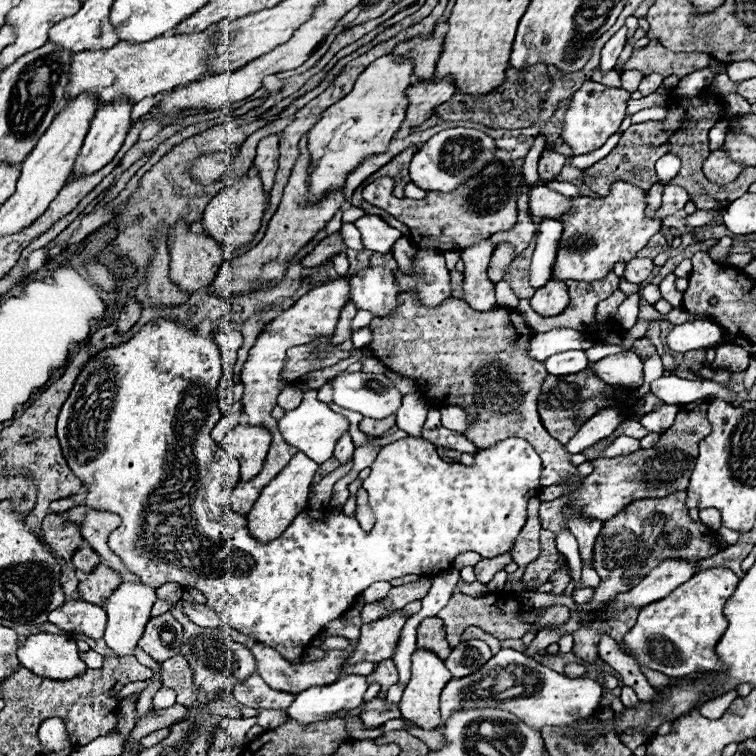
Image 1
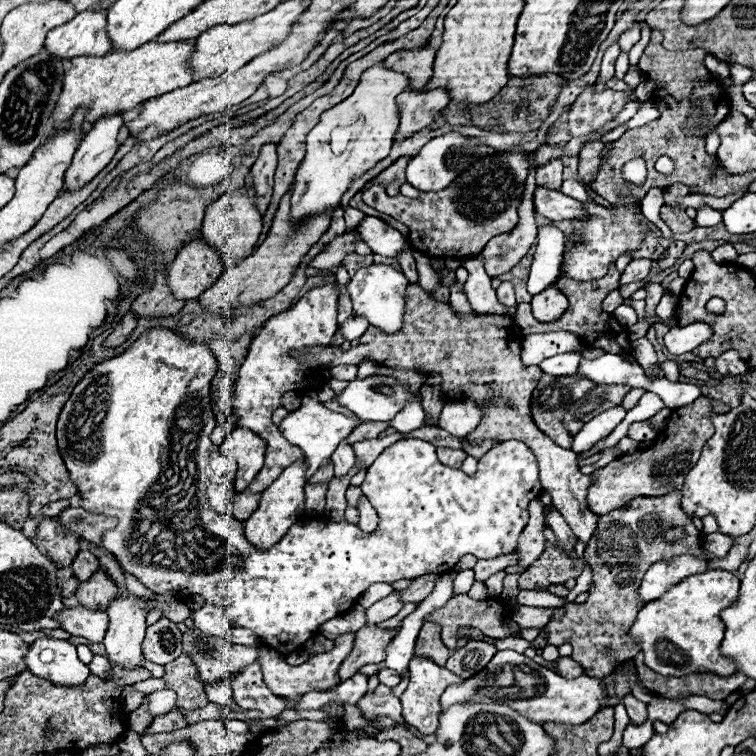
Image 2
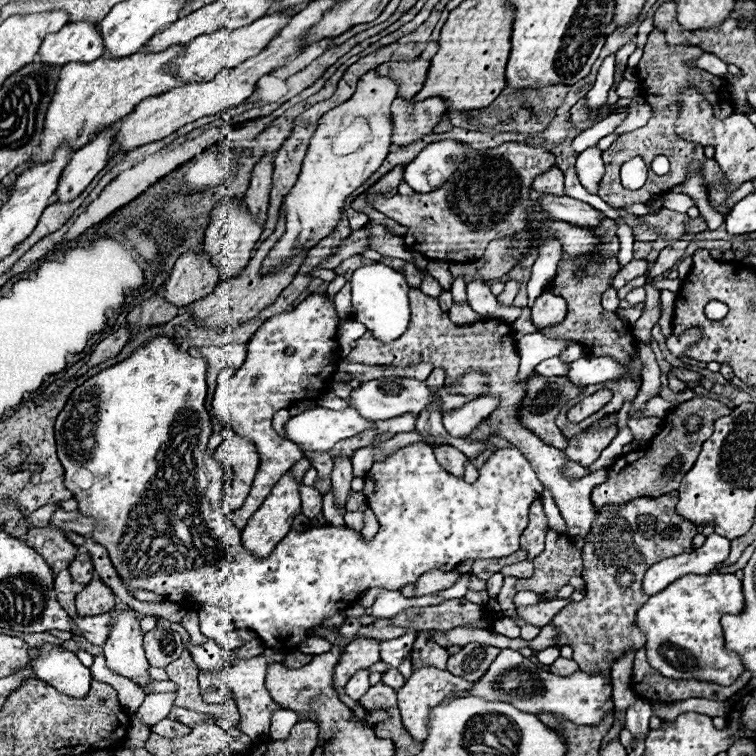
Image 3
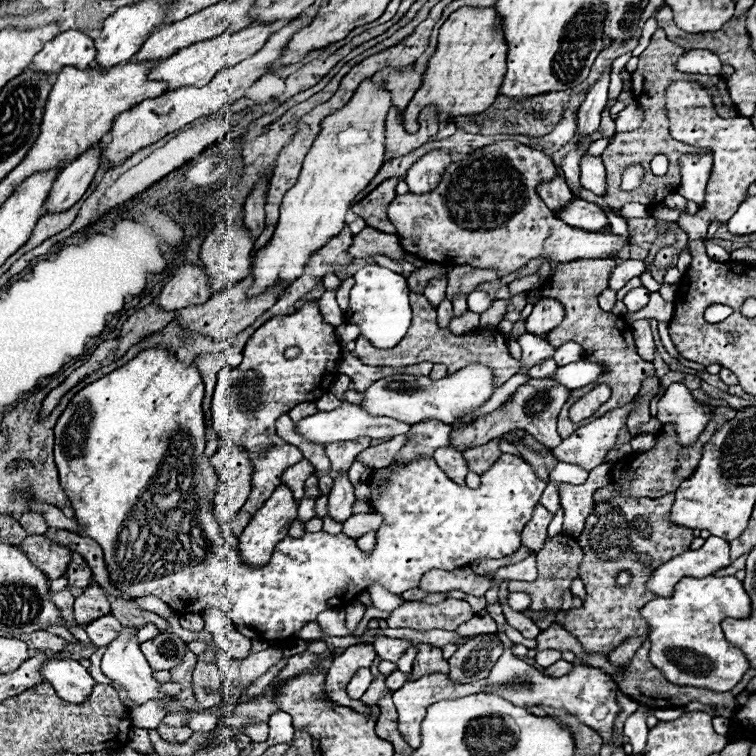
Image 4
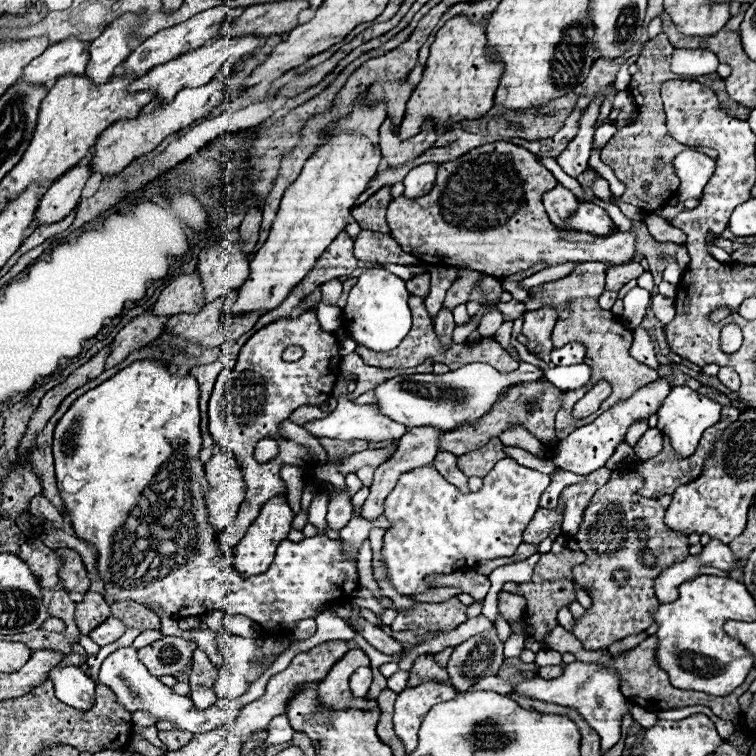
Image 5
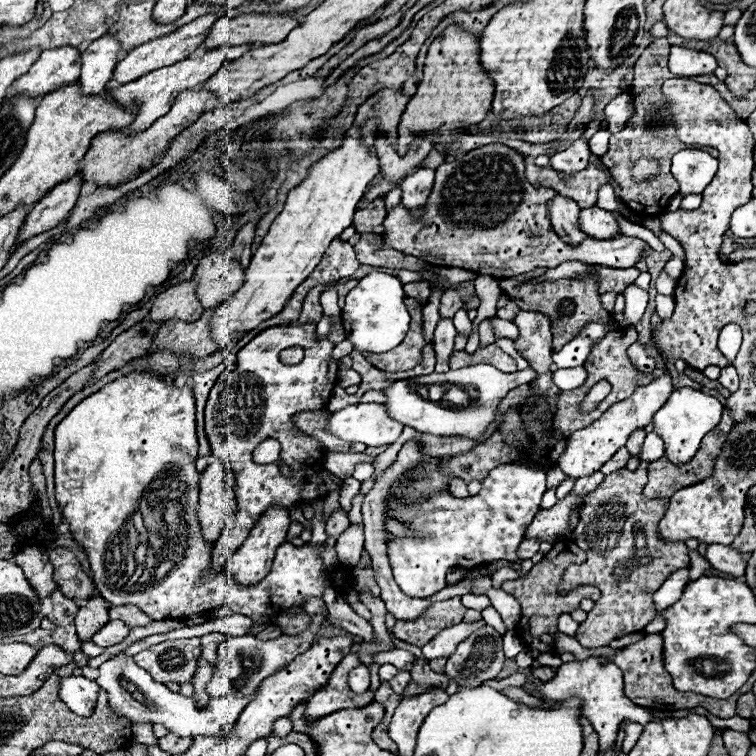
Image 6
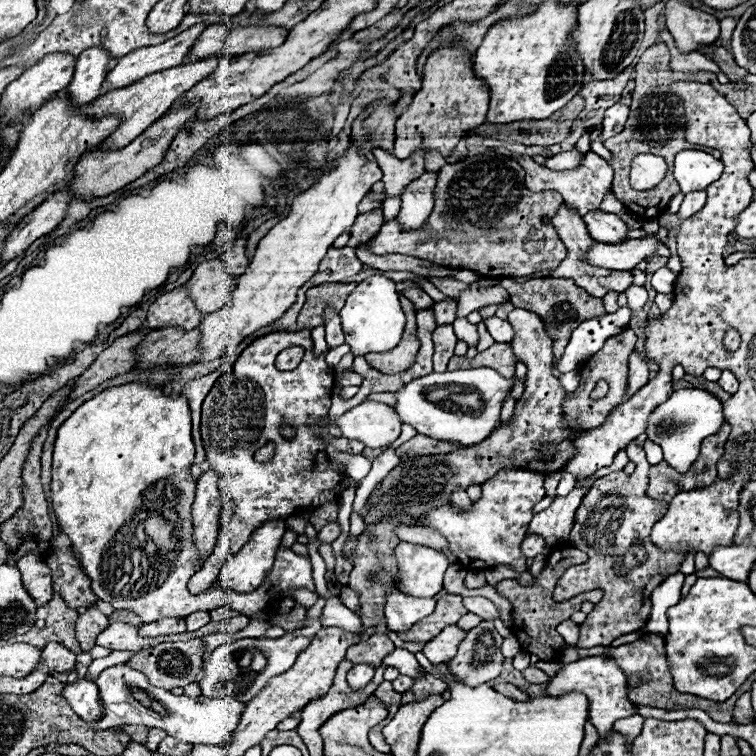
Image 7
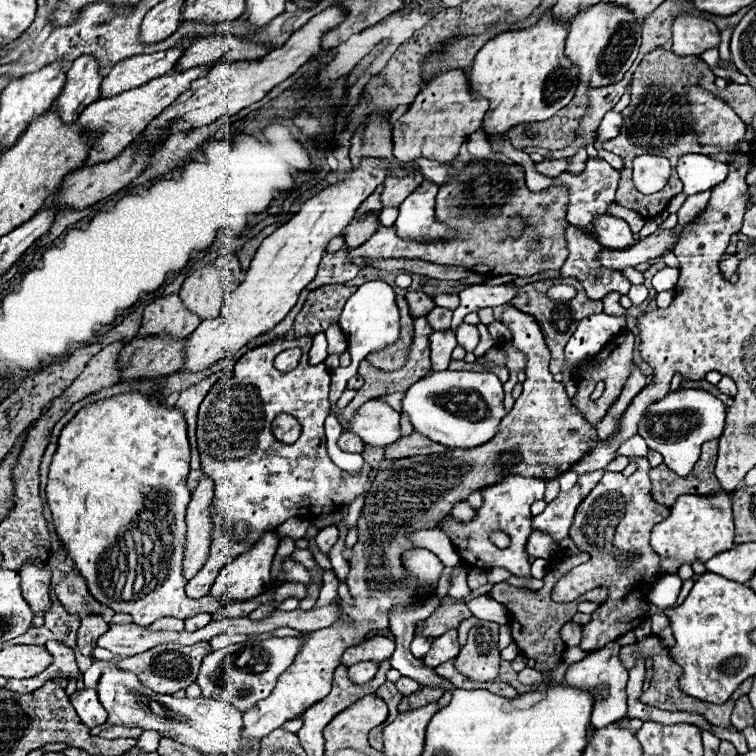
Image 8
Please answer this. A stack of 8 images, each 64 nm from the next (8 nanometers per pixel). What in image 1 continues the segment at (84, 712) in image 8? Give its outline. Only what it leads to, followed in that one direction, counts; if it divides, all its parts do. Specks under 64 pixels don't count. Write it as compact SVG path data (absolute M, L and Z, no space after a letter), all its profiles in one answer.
M34 634L22 640L18 658L24 668L50 680L70 680L86 672L72 636Z

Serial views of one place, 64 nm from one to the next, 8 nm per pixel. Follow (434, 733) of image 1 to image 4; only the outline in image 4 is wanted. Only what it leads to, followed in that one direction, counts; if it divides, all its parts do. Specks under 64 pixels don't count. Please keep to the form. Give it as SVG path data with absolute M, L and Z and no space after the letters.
M376 676L376 680L372 682L372 686L366 690L366 694L360 698L364 704L378 704L378 700L384 696L388 692L388 688L384 686L384 678L380 676L380 680L378 680L378 676Z

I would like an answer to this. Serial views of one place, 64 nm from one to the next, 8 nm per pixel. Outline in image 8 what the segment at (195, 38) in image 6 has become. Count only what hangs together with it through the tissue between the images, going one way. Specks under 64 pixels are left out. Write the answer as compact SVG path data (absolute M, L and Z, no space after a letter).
M182 40L176 48L166 52L142 54L122 60L118 66L112 68L108 76L102 78L100 98L118 96L120 92L128 92L130 88L138 88L146 84L146 80L154 80L154 76L164 76L174 68L178 56L182 56L186 46L190 46L190 40Z

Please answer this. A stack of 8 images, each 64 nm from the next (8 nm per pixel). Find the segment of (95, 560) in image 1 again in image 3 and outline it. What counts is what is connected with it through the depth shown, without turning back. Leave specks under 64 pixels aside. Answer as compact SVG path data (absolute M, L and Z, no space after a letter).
M86 552L76 554L76 558L72 560L68 570L70 570L70 576L72 576L74 582L88 584L92 580L92 562L90 562L90 556Z

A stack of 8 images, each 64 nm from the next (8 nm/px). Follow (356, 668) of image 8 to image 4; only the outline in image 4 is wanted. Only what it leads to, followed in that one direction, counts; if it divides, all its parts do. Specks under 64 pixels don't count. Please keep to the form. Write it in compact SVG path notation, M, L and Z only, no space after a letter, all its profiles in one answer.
M360 668L360 670L352 676L352 680L350 680L350 684L348 684L348 696L354 698L354 700L360 700L362 694L368 690L370 682L372 682L370 670L368 670L368 668Z

